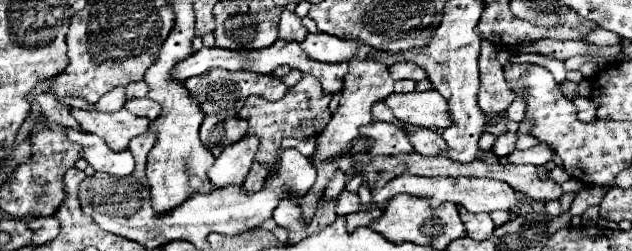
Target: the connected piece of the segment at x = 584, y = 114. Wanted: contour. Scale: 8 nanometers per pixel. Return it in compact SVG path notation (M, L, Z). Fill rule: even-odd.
M576 96L572 100L576 104L576 110L578 110L578 118L582 122L590 122L590 120L596 120L594 118L594 104L590 98L582 98L582 96Z

